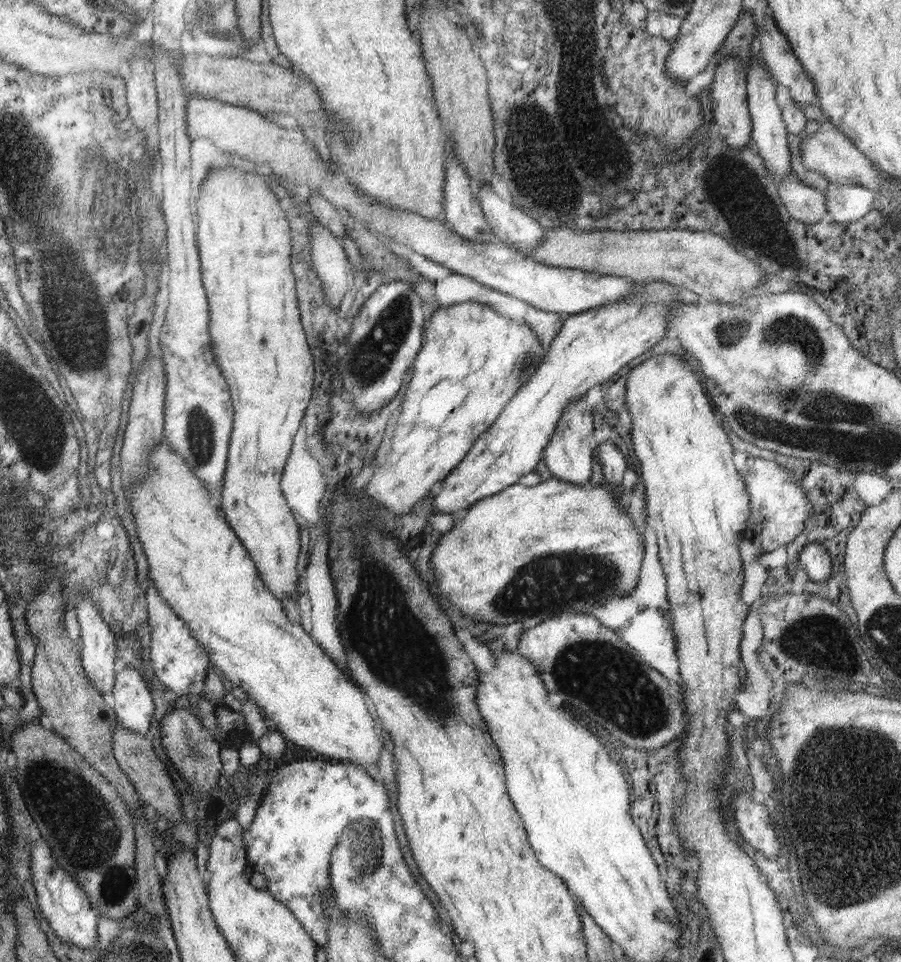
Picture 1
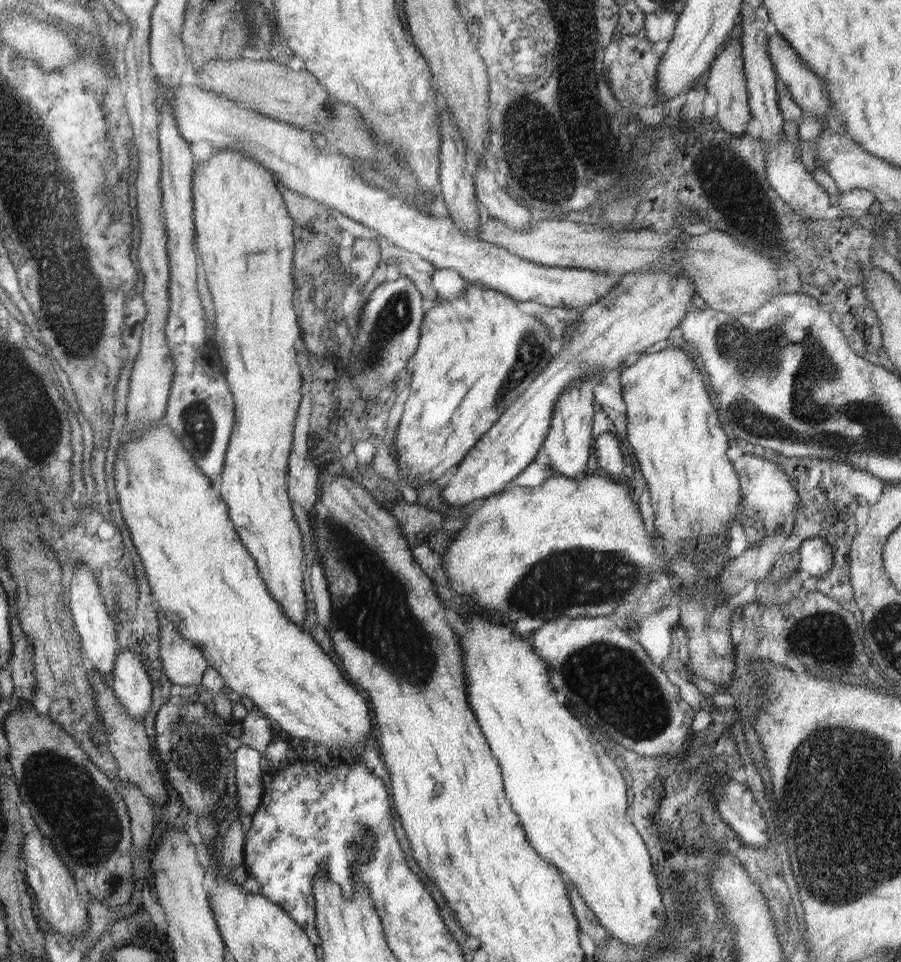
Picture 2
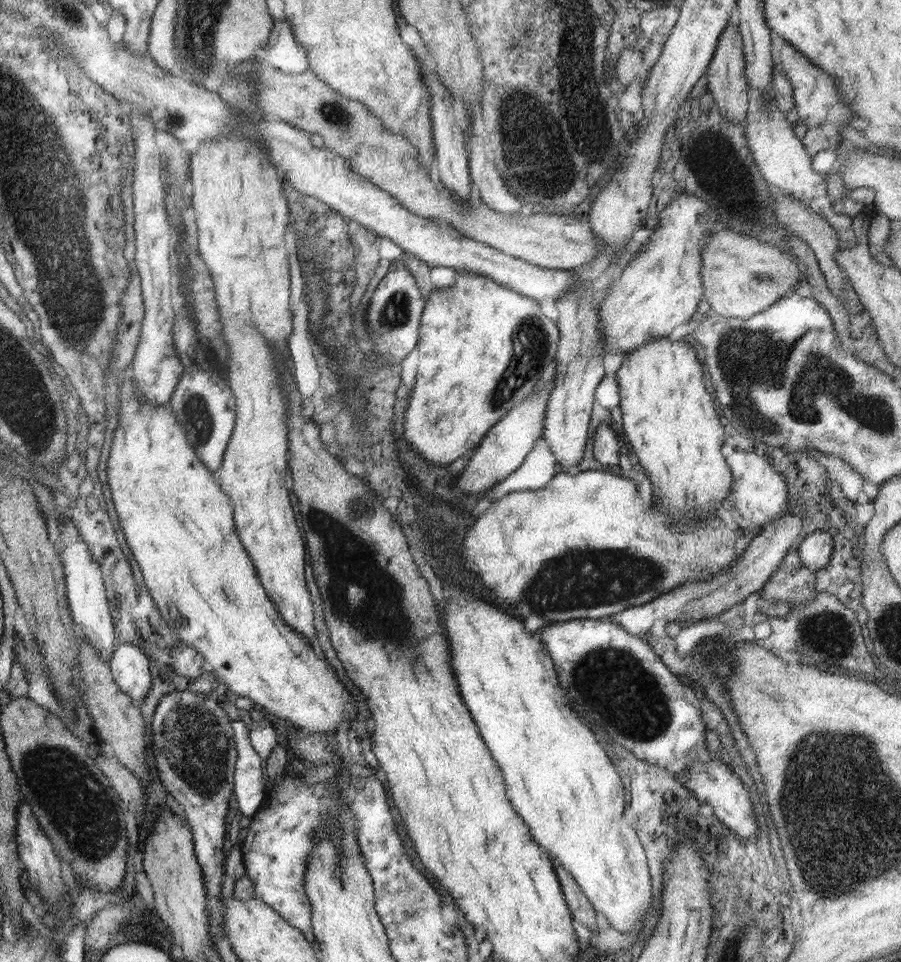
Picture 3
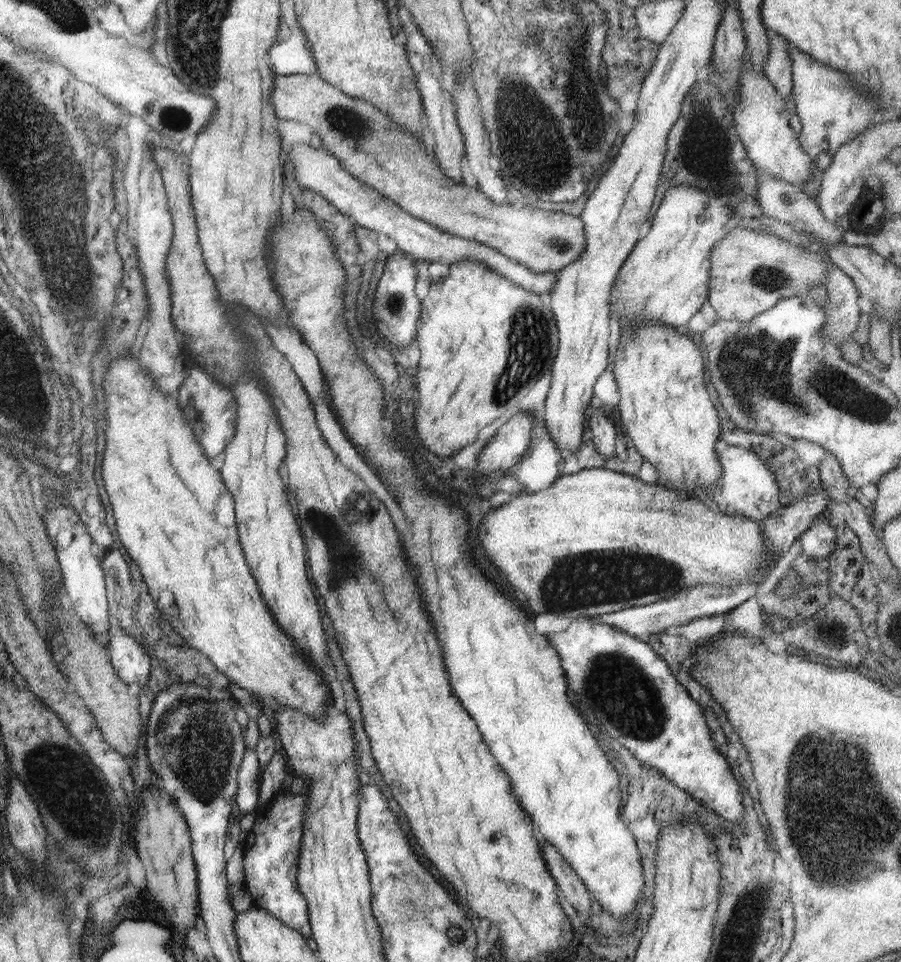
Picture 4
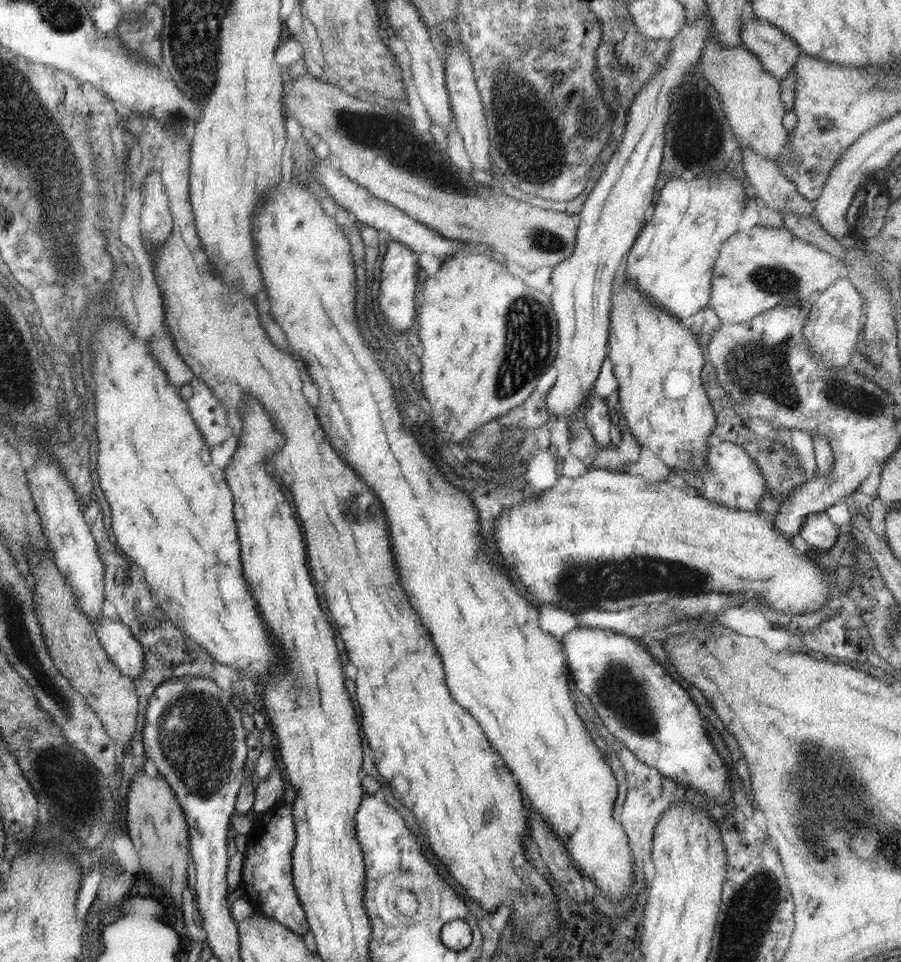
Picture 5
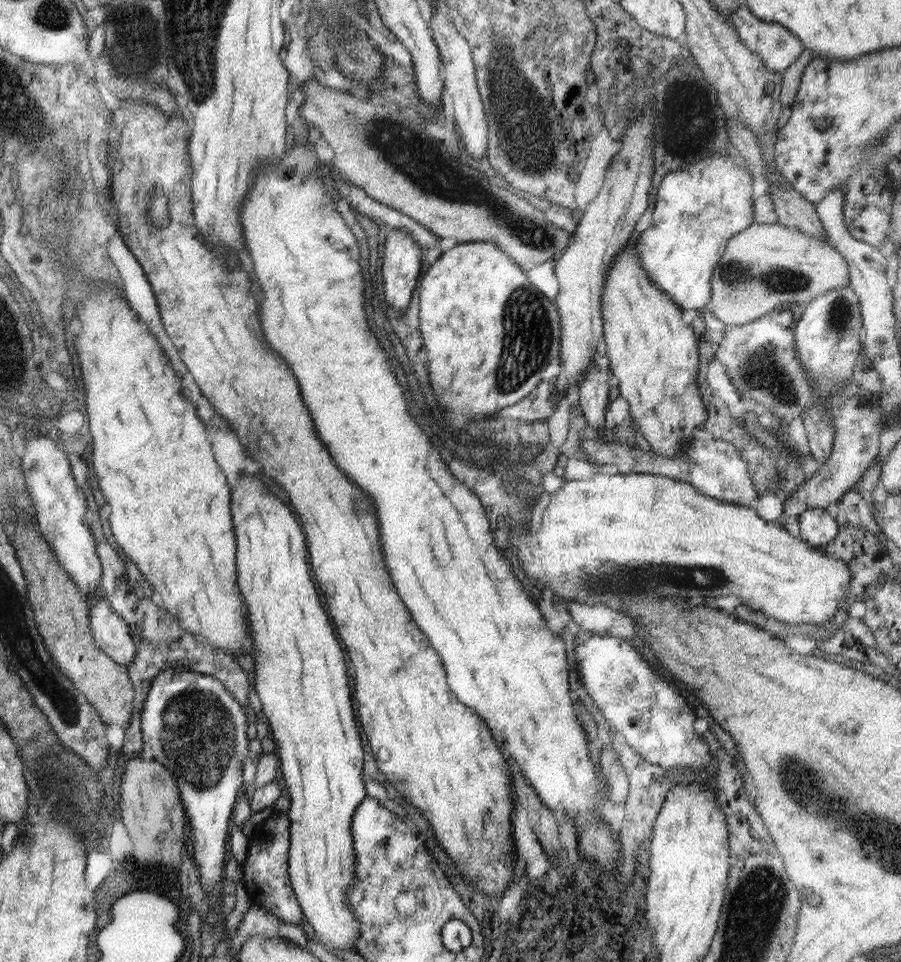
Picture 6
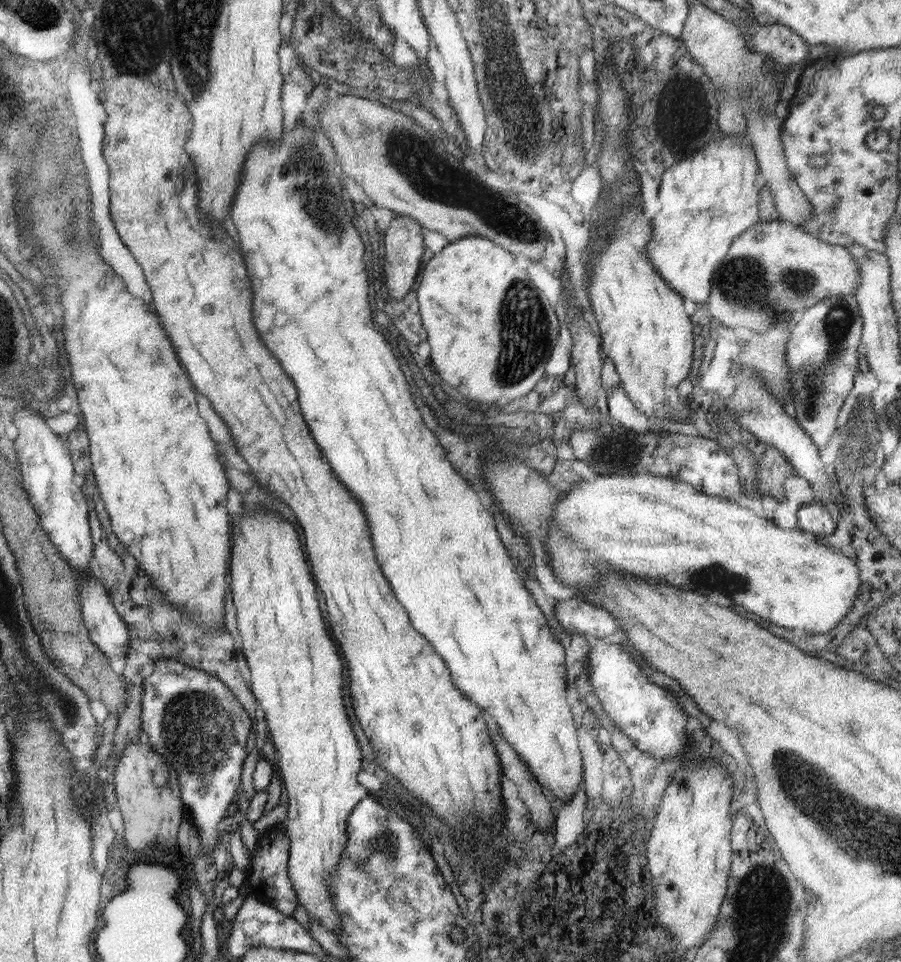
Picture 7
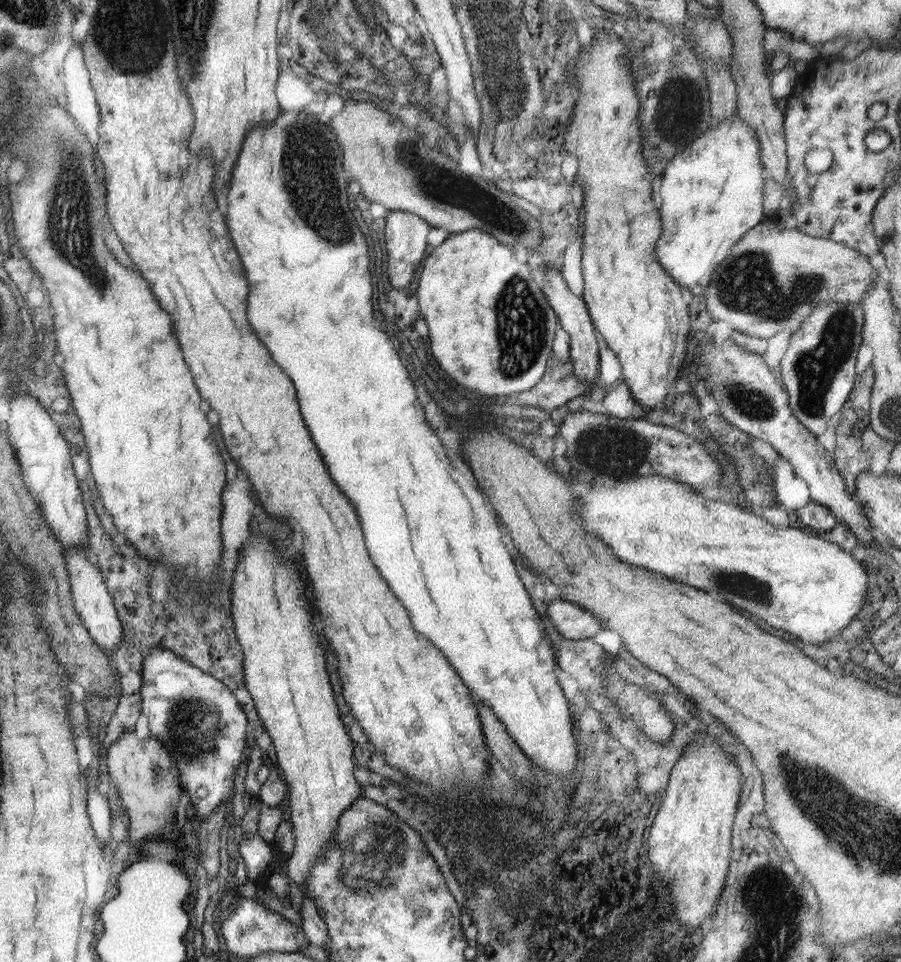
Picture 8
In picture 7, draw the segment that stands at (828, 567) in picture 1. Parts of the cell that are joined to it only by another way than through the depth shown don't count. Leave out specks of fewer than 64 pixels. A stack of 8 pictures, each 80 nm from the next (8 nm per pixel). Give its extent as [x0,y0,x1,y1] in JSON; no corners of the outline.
[797,500,838,538]

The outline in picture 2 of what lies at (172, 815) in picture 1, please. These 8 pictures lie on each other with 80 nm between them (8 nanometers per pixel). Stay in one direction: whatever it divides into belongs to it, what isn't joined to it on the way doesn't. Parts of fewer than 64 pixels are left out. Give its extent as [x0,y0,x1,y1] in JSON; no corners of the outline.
[89,668,168,807]

